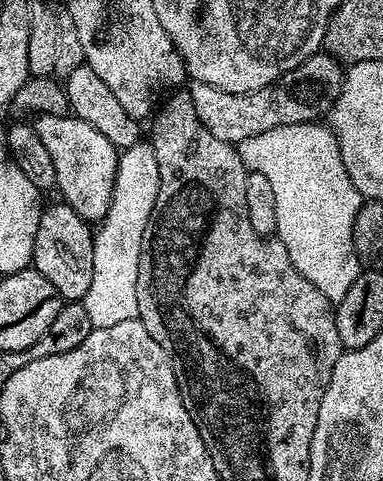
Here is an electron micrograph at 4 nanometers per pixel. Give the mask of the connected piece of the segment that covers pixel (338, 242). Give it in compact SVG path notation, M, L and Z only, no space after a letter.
M312 122L277 126L273 130L265 130L265 134L253 134L253 138L245 138L237 147L248 172L265 174L273 186L273 202L277 202L274 235L283 243L285 250L289 250L293 266L306 280L313 282L313 286L317 286L317 290L321 290L327 300L338 302L345 298L349 286L357 282L361 271L361 257L355 251L355 219L365 198L357 186L353 186L345 170L334 132L330 127L323 125L322 128L321 125Z

